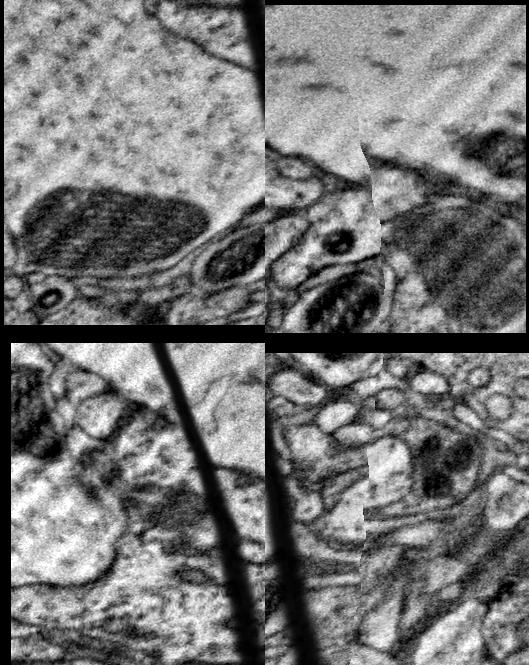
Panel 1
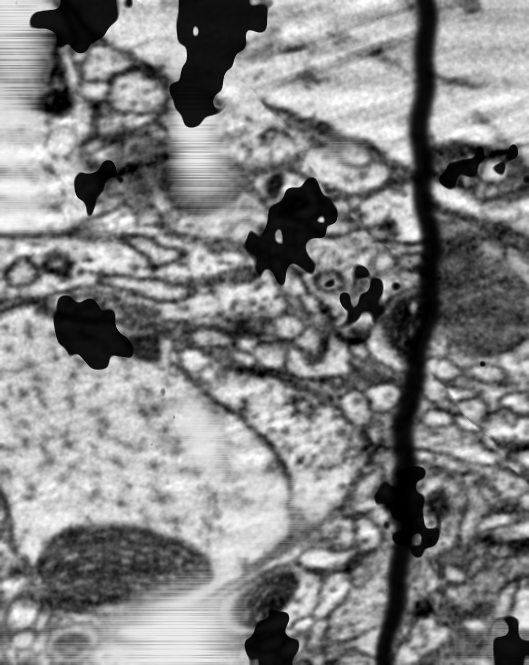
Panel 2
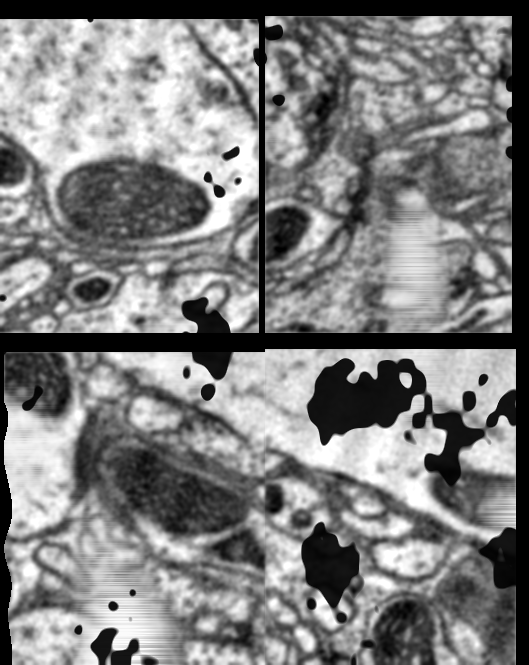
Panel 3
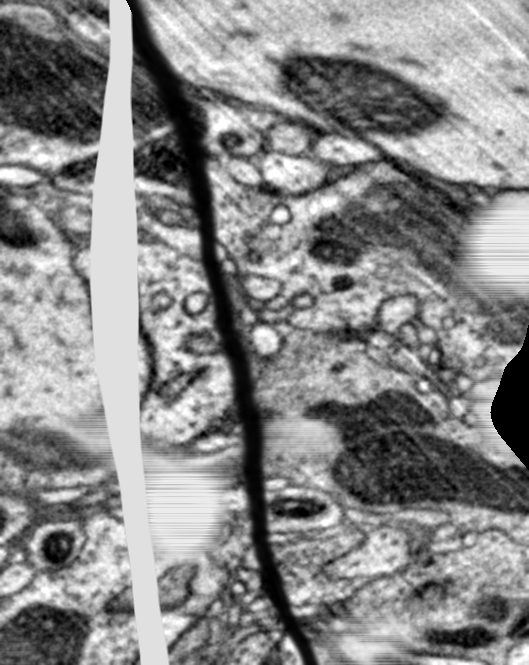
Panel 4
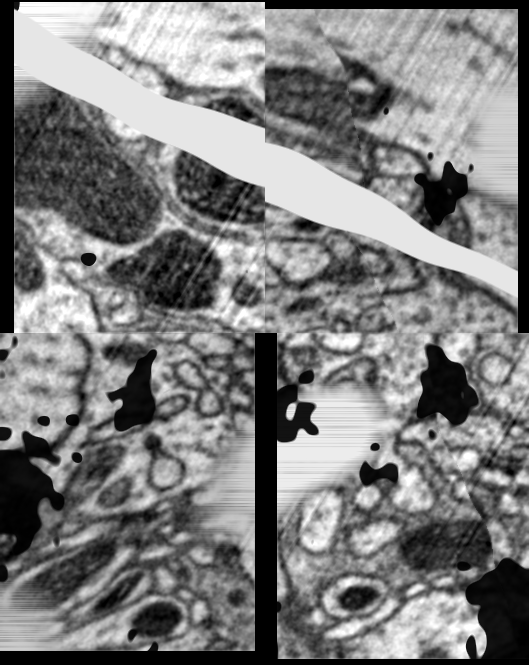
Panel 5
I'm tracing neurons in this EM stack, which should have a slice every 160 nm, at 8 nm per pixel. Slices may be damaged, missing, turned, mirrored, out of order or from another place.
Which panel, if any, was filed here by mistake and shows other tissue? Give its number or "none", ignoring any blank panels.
none

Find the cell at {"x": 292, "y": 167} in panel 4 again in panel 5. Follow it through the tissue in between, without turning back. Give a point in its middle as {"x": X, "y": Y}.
{"x": 301, "y": 262}

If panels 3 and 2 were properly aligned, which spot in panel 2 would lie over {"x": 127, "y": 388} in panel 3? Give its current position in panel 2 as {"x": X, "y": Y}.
{"x": 109, "y": 69}

